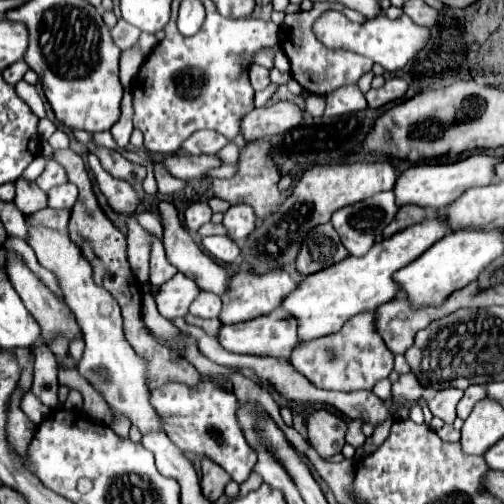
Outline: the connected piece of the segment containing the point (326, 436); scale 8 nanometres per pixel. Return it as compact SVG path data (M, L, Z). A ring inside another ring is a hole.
M316 411L308 417L308 441L320 457L332 457L342 451L346 421L330 411Z

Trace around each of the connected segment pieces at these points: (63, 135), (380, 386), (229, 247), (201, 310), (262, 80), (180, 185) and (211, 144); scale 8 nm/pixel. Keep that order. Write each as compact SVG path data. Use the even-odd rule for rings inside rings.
M58 129L49 139L53 149L68 148L70 144L69 136L66 132Z
M382 379L380 383L376 383L376 387L372 387L372 393L374 393L374 395L378 395L382 401L390 403L390 397L392 397L392 391L390 391L390 387L392 387L390 379Z
M226 235L224 237L204 237L202 245L214 259L218 259L222 263L228 263L228 265L240 263L238 245L232 239L228 239Z
M202 289L200 297L196 297L196 303L192 303L190 313L198 315L198 317L218 317L220 307L222 307L220 297Z
M252 65L252 67L250 67L250 81L252 81L254 91L266 89L266 87L270 85L268 69L266 69L266 67L260 67L260 65Z
M160 161L152 163L152 169L154 169L154 177L156 177L156 183L158 183L158 189L160 193L166 193L166 195L174 195L174 193L180 193L186 185L186 181L182 179L176 179L174 175L168 175L168 171L164 171L164 165Z
M196 131L194 135L190 135L188 141L184 141L182 151L190 153L190 155L214 155L218 153L224 145L228 143L228 139L216 131Z

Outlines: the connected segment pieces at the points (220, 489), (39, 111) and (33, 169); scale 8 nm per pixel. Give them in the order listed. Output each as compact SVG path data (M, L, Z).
M204 457L206 463L206 475L202 477L202 493L210 499L210 501L218 501L218 497L224 495L224 487L226 483L232 479L220 465L216 465L212 459Z
M20 81L14 85L16 87L16 93L20 99L24 99L24 103L38 115L38 117L46 117L46 111L44 111L44 103L36 91L34 85L28 85L26 81Z
M36 157L36 159L26 167L26 171L24 171L22 177L34 181L34 179L44 171L44 165L46 165L46 159L44 159L44 157Z

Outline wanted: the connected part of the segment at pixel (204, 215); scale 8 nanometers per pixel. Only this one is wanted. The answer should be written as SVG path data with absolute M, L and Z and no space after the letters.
M196 201L192 203L186 213L184 213L184 219L186 219L186 227L190 233L196 233L204 223L208 223L212 217L212 209L208 203L204 201Z

